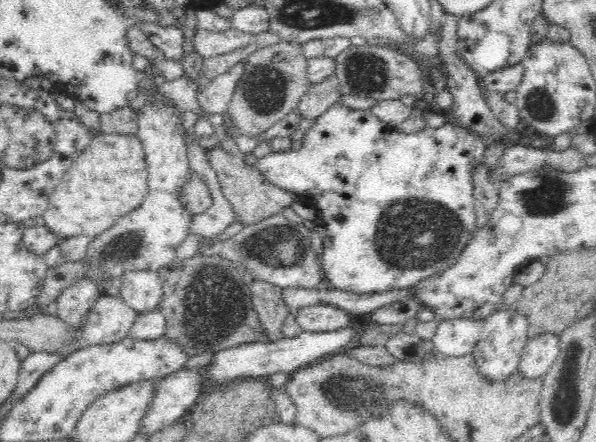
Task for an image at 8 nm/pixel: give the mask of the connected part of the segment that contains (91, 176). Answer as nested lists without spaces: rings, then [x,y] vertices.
[[[100,132],[55,187],[42,217],[52,233],[95,238],[109,230],[123,214],[139,208],[148,192],[146,156],[137,132],[128,135]]]

